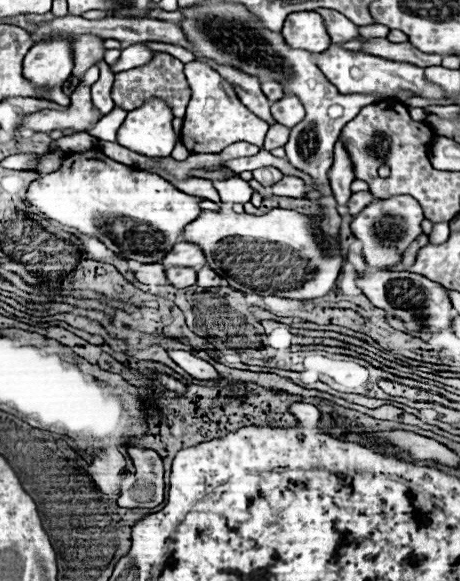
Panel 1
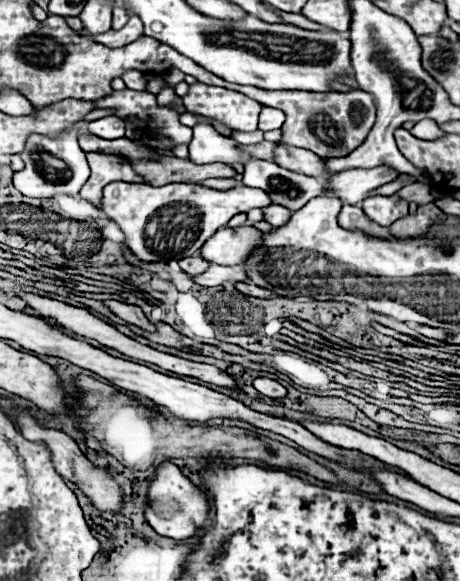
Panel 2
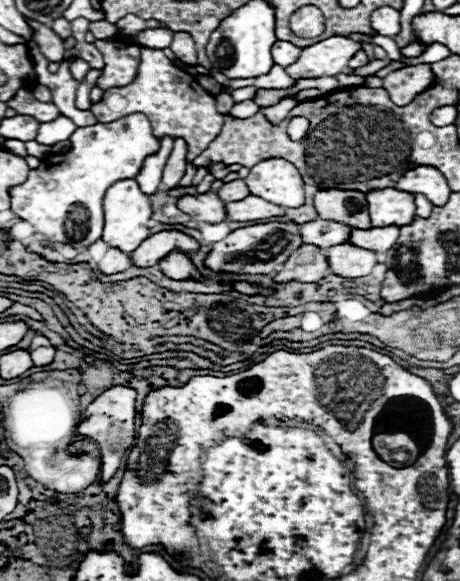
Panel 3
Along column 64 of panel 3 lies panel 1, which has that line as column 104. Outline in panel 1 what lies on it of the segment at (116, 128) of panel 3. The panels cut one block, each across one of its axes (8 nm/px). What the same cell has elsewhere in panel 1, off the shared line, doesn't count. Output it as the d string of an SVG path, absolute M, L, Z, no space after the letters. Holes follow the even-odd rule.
M100 150L68 152L58 170L28 186L26 200L48 220L100 238L122 258L144 264L162 260L180 242L182 228L200 216L196 196L180 192L158 174L124 166Z

